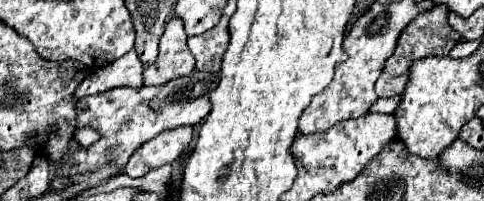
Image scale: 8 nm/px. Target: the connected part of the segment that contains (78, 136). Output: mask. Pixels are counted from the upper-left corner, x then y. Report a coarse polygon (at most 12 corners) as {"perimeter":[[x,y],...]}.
{"perimeter":[[93,128],[75,132],[75,140],[89,148],[97,138]]}

